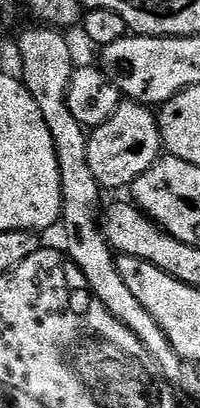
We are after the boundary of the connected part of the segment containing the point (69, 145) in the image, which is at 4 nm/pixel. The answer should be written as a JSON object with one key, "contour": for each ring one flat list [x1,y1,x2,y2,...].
{"contour":[[53,26,34,27,38,28,26,28,18,36,18,56,22,59,20,79,32,94,42,120,52,134,62,183,60,228,66,231,64,251,71,262,82,271,94,296,100,298,102,305,119,322,128,326,132,334,140,338,148,354,158,363,158,369,162,371,162,375,171,382,177,382,182,376,182,367,184,367,182,357,176,354,164,330,156,326,156,318,152,318,152,314,148,314,148,310,144,310,144,306,140,306,140,302,132,298,132,292,128,290,128,286,124,286,124,278,120,278,118,273,116,253,102,233,100,204,98,208,100,185,92,174,92,166,88,166,88,132,80,126,80,122,76,122,76,118,72,118,72,110,68,110,66,105,66,91,70,85,70,76,76,67,74,56,70,53,71,41]]}

